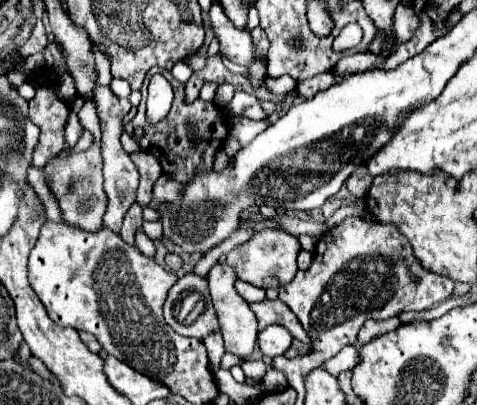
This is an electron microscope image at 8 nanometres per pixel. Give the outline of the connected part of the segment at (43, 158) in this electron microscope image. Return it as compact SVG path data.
M39 77L37 95L29 101L27 117L41 129L39 145L33 151L33 165L43 167L51 155L57 155L67 147L65 123L69 117L69 107L57 99L45 77Z

